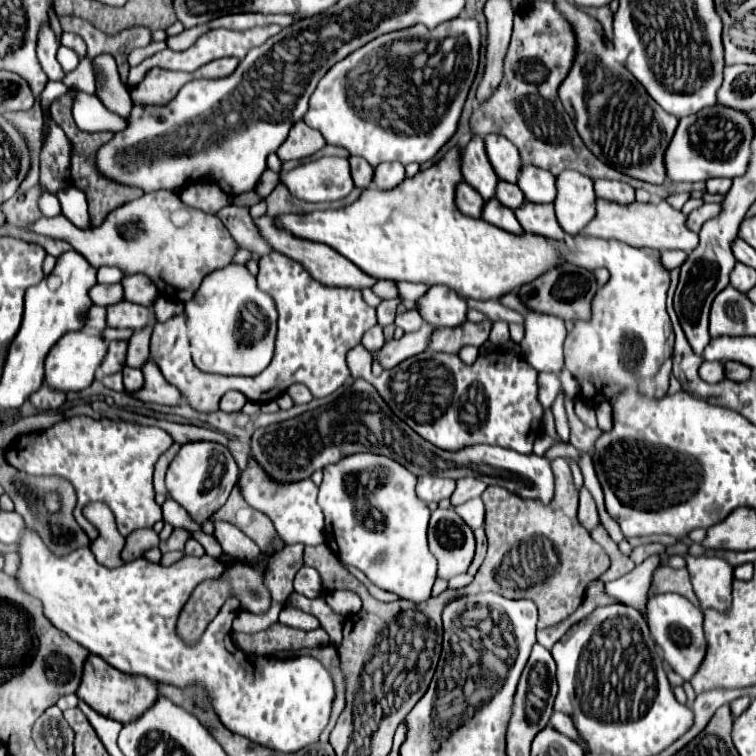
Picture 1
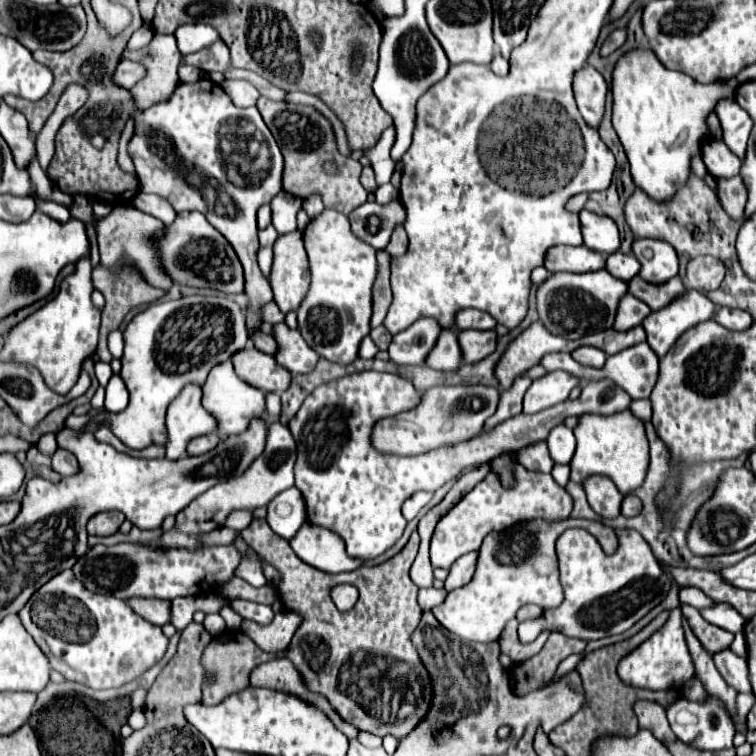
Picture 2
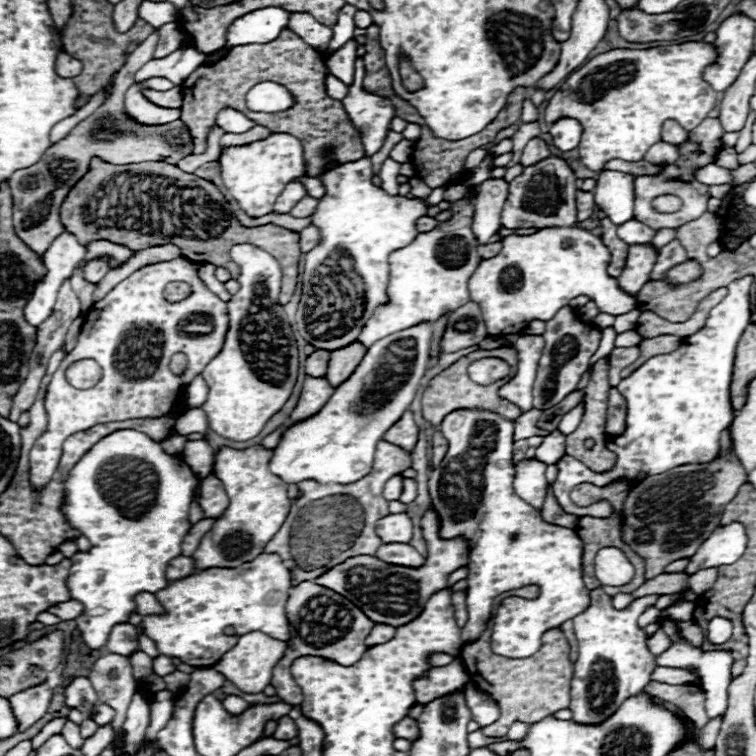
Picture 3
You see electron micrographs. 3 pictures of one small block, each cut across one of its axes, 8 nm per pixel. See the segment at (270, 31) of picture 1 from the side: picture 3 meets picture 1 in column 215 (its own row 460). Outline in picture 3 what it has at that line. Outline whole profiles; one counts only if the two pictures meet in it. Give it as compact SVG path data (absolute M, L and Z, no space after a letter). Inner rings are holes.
M180 256L178 260L172 262L158 262L152 266L144 266L140 270L136 270L132 276L128 276L126 280L122 280L120 284L116 284L102 300L94 302L92 308L84 314L84 324L80 328L78 334L78 342L74 346L72 352L66 354L66 358L60 362L58 370L54 372L48 390L46 390L46 412L48 412L48 428L46 432L36 440L34 448L30 450L30 482L34 486L46 486L52 478L52 474L56 472L58 464L60 464L60 456L62 456L62 444L68 436L76 434L76 432L84 432L96 424L106 424L106 422L122 422L122 420L132 420L132 418L162 418L168 416L176 404L180 402L180 392L196 378L196 374L202 374L204 366L222 350L224 344L224 336L228 330L228 310L226 310L226 302L222 302L214 292L210 292L206 288L206 284L200 280L198 276L198 264L194 264L192 260L186 260L184 256ZM168 282L188 282L192 286L192 296L188 296L182 302L168 302L164 300L162 292L164 286ZM186 316L208 316L212 320L214 330L210 334L186 334L178 328L180 320L184 320ZM182 352L188 356L188 368L186 368L186 376L174 376L168 368L172 354ZM82 358L92 358L100 364L102 368L102 378L96 386L88 388L88 390L78 390L72 388L66 382L66 368L72 362L78 362Z

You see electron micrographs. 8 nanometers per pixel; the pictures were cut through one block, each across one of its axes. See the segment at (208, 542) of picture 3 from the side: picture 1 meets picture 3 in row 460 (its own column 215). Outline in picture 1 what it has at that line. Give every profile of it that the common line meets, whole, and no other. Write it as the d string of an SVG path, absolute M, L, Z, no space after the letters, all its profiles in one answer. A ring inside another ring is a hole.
M156 190L144 194L108 214L96 228L80 230L66 216L40 218L32 224L32 230L52 238L60 238L72 244L94 268L116 266L124 274L146 274L166 296L166 284L172 288L172 298L188 302L194 298L202 278L232 262L238 252L238 244L230 236L228 228L214 214L186 206L172 190Z

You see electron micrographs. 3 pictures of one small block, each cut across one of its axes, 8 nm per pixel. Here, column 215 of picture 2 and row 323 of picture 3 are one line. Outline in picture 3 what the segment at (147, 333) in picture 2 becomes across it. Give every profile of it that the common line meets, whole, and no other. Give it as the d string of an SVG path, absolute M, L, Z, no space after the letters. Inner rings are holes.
M370 158L356 160L354 164L342 164L320 176L326 186L326 194L320 198L318 208L312 216L312 224L320 230L320 242L316 248L304 254L302 274L302 298L296 312L296 324L302 338L316 350L338 350L358 340L362 328L372 318L380 304L388 302L388 256L394 250L408 246L416 236L416 220L428 214L428 206L438 206L446 188L432 190L426 200L408 200L404 196L390 196L382 188L372 184L372 162Z

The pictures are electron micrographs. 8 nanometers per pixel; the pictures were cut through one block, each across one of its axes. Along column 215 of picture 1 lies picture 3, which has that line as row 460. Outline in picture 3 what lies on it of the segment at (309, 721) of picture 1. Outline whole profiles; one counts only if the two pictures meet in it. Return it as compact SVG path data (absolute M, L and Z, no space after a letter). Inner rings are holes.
M748 276L732 282L726 298L710 310L702 332L684 338L678 350L650 358L618 384L618 392L626 400L626 430L620 436L608 438L606 448L620 456L620 470L594 474L570 456L562 456L556 462L558 476L554 480L554 496L568 514L582 516L580 506L570 500L572 488L582 482L608 486L626 478L628 484L638 484L650 474L660 474L682 464L710 462L718 456L720 434L734 418L730 406L732 362L736 344L750 322L750 284L752 278Z

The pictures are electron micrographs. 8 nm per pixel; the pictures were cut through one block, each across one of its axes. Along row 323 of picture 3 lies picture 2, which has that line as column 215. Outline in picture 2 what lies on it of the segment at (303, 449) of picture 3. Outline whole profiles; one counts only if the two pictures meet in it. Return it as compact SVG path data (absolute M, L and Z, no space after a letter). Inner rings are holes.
M186 386L176 398L176 402L170 404L166 414L166 458L178 460L186 456L186 446L192 438L210 434L216 430L216 422L212 422L212 416L206 414L206 410L200 404L202 390L198 386Z

